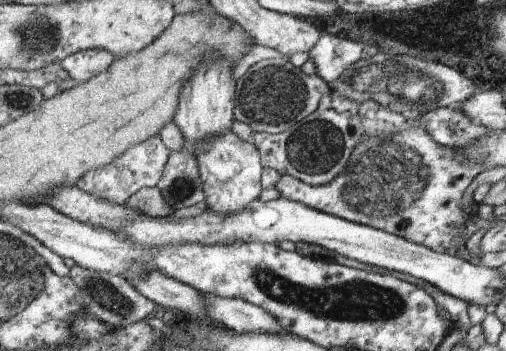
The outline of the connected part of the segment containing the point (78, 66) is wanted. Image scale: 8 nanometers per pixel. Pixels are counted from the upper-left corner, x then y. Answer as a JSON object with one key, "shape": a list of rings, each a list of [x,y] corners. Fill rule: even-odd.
{"shape":[[[95,48],[76,52],[60,64],[73,80],[84,83],[109,70],[117,59],[111,50]]]}

